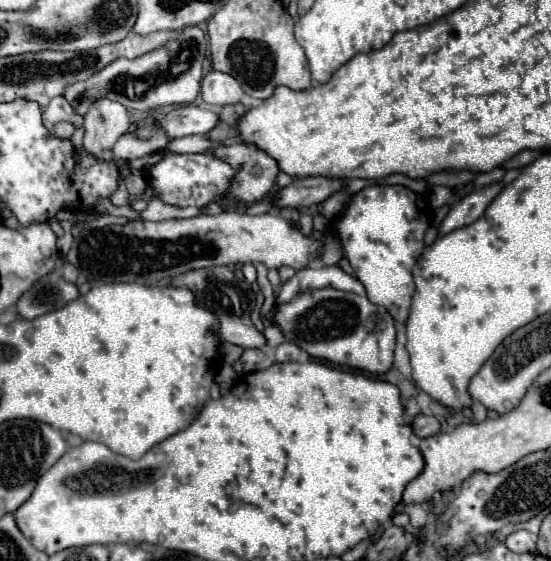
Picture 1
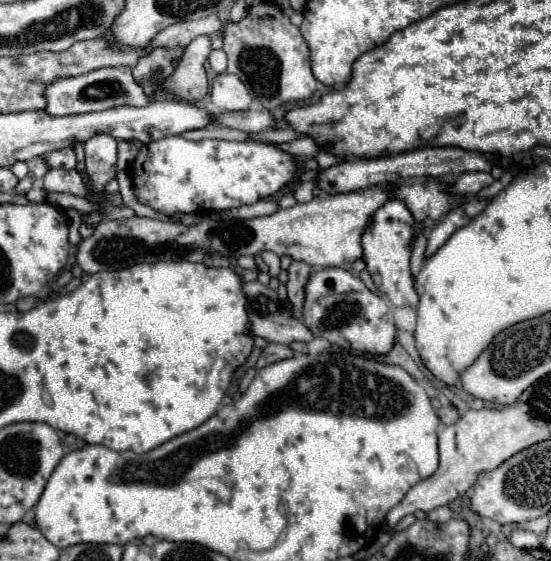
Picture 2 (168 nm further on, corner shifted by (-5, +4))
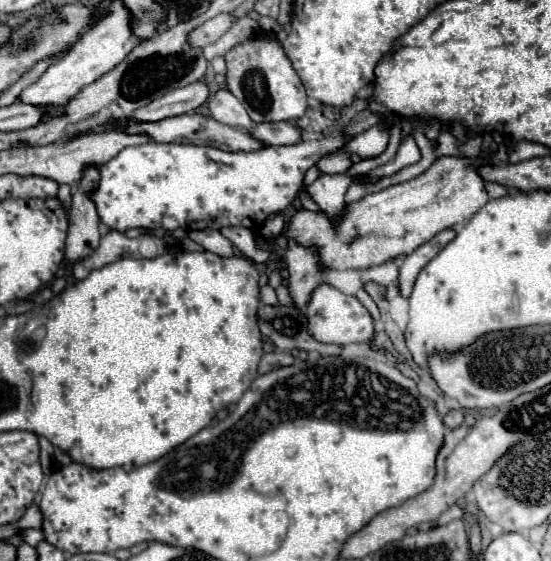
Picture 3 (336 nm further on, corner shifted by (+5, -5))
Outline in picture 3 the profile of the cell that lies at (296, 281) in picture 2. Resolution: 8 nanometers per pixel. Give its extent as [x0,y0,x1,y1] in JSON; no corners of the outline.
[286,241,324,309]

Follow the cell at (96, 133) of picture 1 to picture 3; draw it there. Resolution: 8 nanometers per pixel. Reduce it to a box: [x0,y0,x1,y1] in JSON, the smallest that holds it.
[66,165,100,263]

